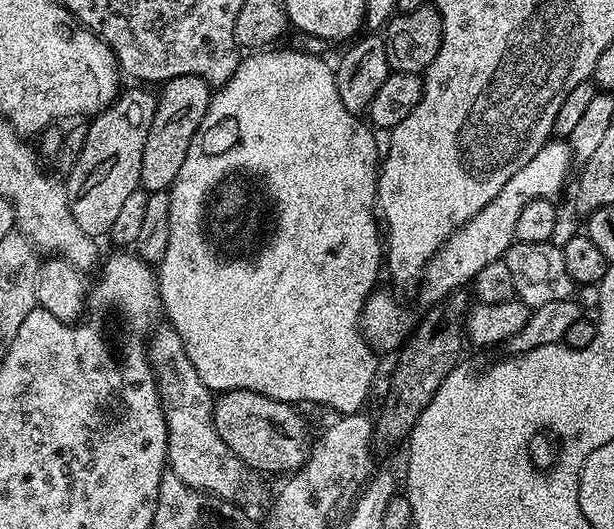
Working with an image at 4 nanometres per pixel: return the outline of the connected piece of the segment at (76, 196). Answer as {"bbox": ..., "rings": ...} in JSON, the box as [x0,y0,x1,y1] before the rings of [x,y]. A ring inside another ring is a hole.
{"bbox":[65,85,157,237],"rings":[[[133,85],[130,91],[122,90],[110,107],[92,116],[90,123],[93,124],[85,131],[85,140],[76,152],[77,160],[65,183],[71,217],[75,217],[83,233],[94,237],[108,236],[127,197],[141,187],[143,145],[147,145],[147,133],[151,121],[155,121],[157,108],[157,95],[149,91],[152,90],[141,85]]]}

